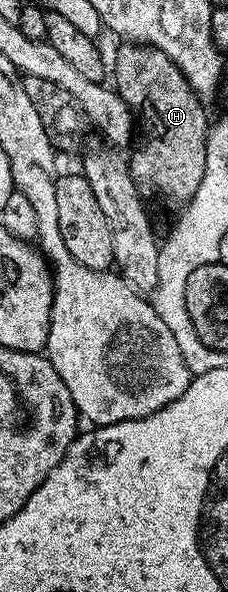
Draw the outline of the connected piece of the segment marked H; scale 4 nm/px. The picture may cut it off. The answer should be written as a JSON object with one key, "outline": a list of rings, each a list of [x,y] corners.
{"outline":[[[124,42],[121,45],[116,52],[114,89],[129,104],[133,113],[138,114],[139,119],[140,116],[144,119],[144,132],[148,135],[144,148],[138,149],[128,160],[130,174],[141,196],[151,198],[159,195],[164,204],[188,205],[202,183],[206,167],[206,142],[210,117],[208,118],[208,112],[204,109],[205,101],[197,96],[190,82],[182,74],[182,70],[178,70],[175,62],[166,54],[162,54],[162,50],[135,42]]]}

